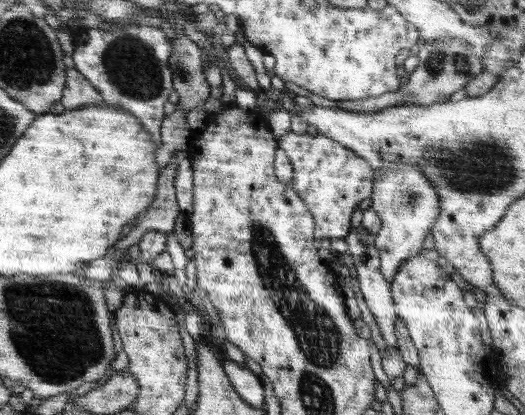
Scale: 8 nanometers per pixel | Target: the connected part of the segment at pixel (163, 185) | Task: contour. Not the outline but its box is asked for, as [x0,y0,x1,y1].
[115,160,181,254]

